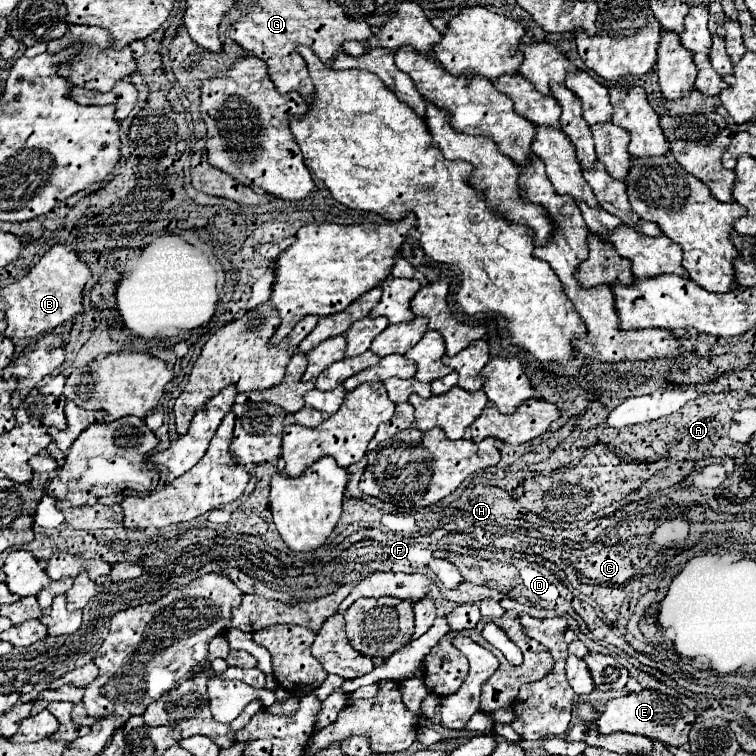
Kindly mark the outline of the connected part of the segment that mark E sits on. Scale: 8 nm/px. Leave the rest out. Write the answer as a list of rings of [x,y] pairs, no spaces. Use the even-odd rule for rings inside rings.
[[[642,690],[642,692],[632,692],[628,696],[608,700],[604,710],[596,718],[596,730],[600,734],[612,734],[612,732],[640,734],[668,746],[684,746],[688,742],[688,732],[694,720],[696,720],[696,712],[684,706],[678,698],[662,694],[658,690]]]

